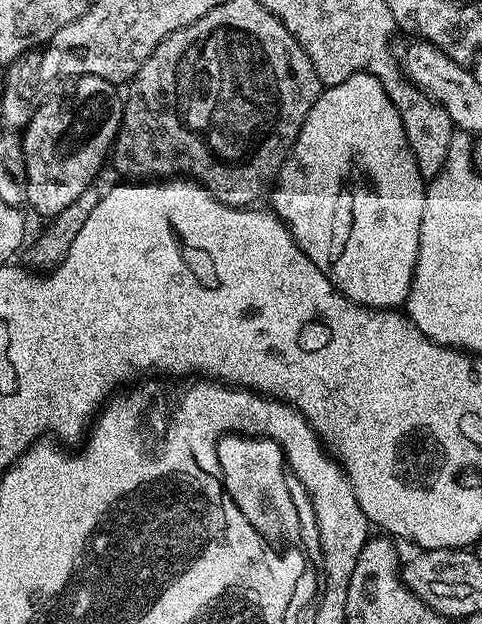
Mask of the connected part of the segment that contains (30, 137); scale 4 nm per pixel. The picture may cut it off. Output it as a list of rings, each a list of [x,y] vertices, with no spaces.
[[[82,76],[76,81],[70,96],[61,96],[58,100],[38,103],[35,114],[29,120],[28,126],[20,133],[25,159],[25,200],[39,215],[52,218],[71,206],[83,190],[87,190],[94,183],[101,163],[106,163],[113,147],[113,139],[121,129],[121,110],[123,96],[118,85],[103,78]]]

